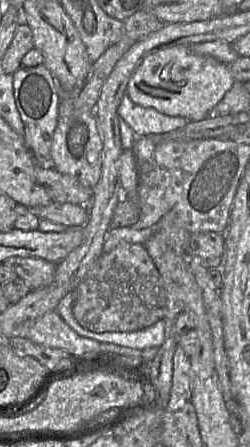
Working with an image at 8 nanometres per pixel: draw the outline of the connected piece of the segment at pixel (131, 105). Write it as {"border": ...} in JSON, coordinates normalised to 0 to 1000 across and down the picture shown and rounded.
{"border":[[[504,206],[472,253],[552,306],[684,295],[736,284],[756,273],[728,260],[676,260],[616,242],[552,235]]]}

